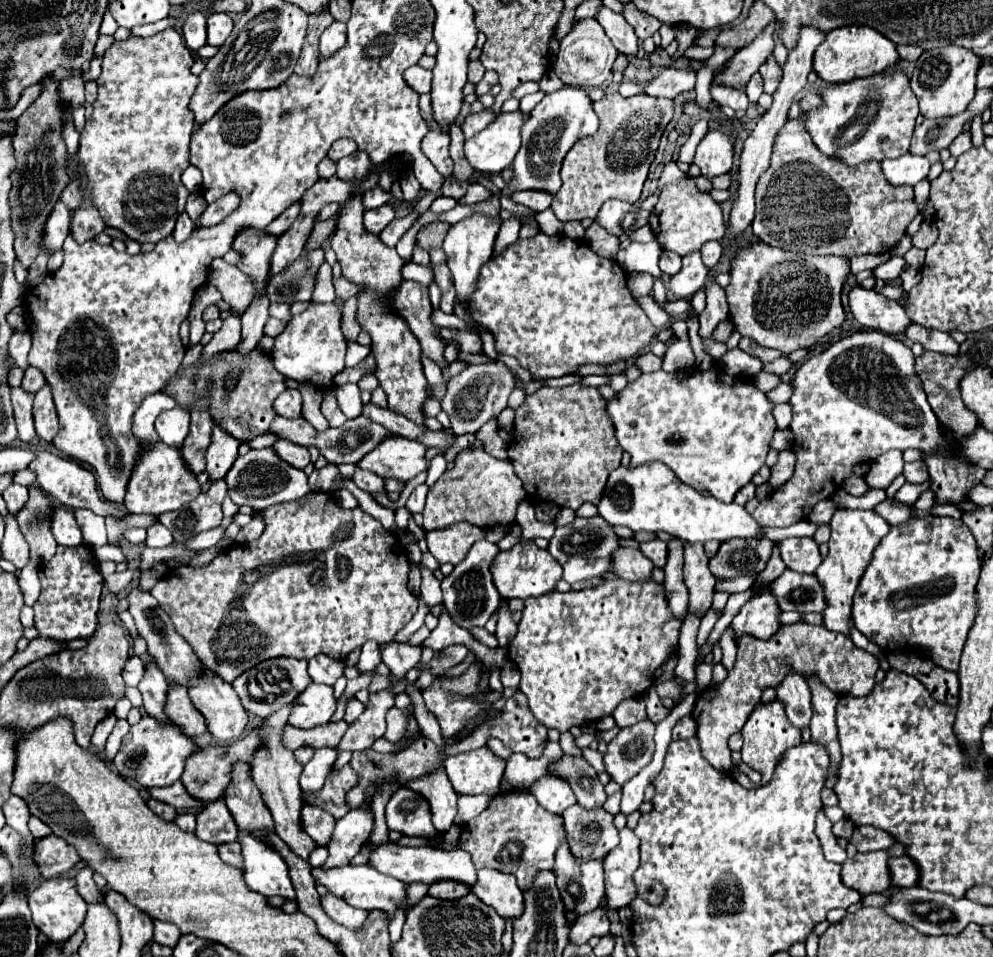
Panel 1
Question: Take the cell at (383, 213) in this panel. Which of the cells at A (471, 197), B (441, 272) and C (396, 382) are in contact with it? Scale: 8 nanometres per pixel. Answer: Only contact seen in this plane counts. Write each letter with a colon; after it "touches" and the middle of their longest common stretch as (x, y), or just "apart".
A: apart
B: apart
C: touches (365, 227)

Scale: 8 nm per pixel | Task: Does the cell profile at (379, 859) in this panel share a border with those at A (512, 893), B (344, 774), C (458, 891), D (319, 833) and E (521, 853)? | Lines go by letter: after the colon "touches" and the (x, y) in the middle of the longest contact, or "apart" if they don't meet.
A: touches (476, 879)
B: apart
C: touches (452, 880)
D: apart
E: touches (461, 850)

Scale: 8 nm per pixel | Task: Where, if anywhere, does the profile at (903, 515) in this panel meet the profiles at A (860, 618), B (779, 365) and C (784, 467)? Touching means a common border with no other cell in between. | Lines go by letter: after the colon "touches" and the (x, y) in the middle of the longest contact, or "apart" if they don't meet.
A: touches (901, 523)
B: apart
C: apart

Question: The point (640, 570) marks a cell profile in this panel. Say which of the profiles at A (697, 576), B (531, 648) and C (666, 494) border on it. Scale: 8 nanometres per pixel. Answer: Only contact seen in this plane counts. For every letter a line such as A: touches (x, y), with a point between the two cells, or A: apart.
A: apart
B: touches (633, 580)
C: apart

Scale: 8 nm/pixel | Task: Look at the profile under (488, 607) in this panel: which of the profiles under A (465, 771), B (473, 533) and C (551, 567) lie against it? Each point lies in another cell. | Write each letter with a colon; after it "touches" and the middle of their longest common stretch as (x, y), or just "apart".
A: apart
B: touches (469, 550)
C: touches (491, 575)

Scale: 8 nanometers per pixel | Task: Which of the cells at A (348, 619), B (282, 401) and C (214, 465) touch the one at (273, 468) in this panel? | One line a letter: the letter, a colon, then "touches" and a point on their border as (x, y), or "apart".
A: touches (287, 501)
B: apart
C: touches (230, 467)

